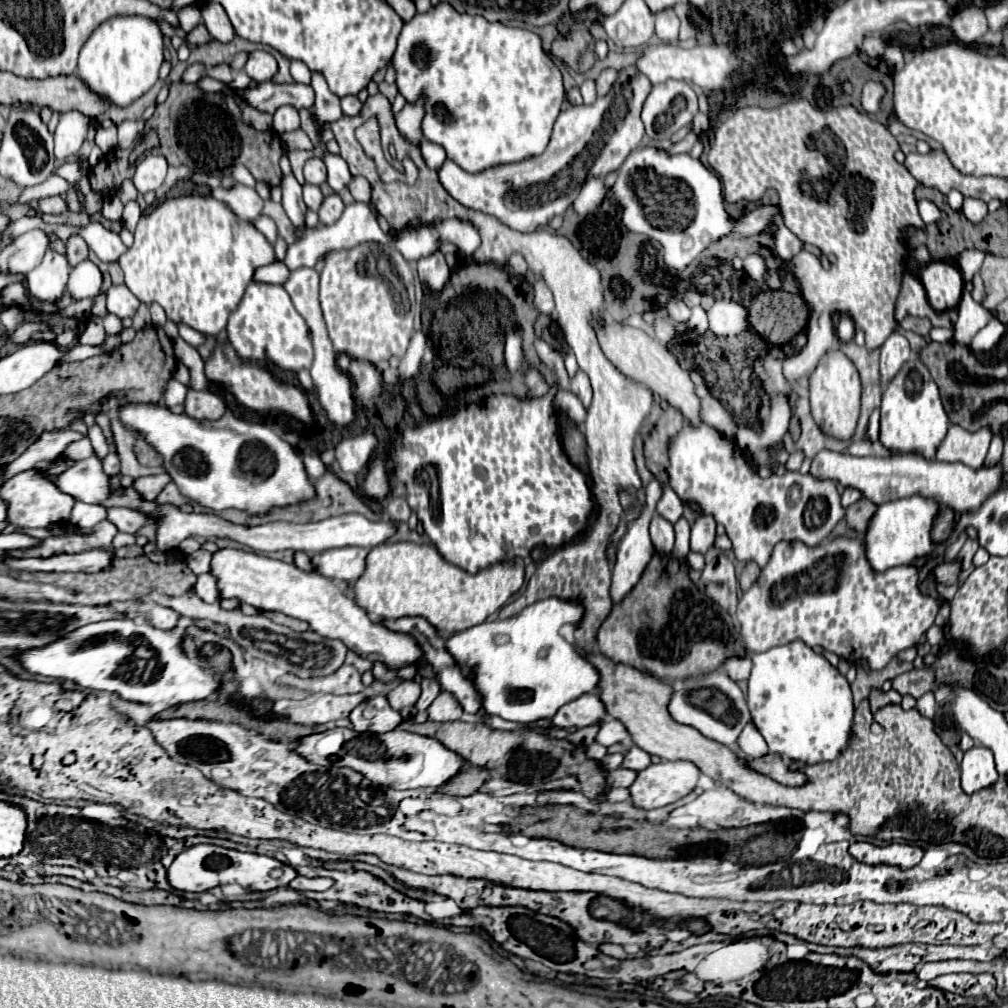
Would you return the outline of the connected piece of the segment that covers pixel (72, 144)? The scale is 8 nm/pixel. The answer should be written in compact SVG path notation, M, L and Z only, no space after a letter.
M78 112L62 114L54 130L54 156L56 160L68 160L78 154L86 132L90 128L90 118Z

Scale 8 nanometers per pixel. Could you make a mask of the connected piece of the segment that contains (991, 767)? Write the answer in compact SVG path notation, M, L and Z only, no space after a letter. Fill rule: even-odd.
M986 746L970 748L964 754L960 768L962 768L962 790L966 794L974 794L984 788L990 788L998 780L992 750Z

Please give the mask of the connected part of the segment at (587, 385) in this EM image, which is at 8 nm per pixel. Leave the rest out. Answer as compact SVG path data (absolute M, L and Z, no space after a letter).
M582 370L576 372L576 376L572 378L572 384L570 384L570 390L582 400L584 408L588 408L592 402L592 387L590 380L586 378L586 374Z

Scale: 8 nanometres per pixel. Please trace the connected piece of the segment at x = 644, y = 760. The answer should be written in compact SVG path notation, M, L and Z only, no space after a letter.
M632 746L626 754L624 754L624 762L622 762L622 768L630 768L630 770L644 770L646 766L650 766L650 754L644 752L642 748L638 746Z

